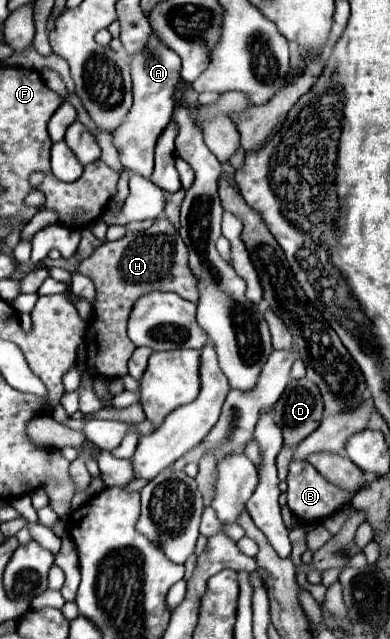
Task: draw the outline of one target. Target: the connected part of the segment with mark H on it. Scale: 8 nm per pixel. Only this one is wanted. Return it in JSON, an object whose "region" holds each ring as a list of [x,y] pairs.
{"region":[[[159,217],[147,231],[127,233],[123,239],[103,243],[93,255],[77,267],[85,277],[95,283],[93,319],[85,339],[87,347],[87,373],[89,377],[123,377],[127,375],[127,361],[135,347],[125,329],[135,301],[153,291],[173,291],[179,297],[197,303],[199,289],[197,277],[187,263],[187,247],[169,219]]]}

